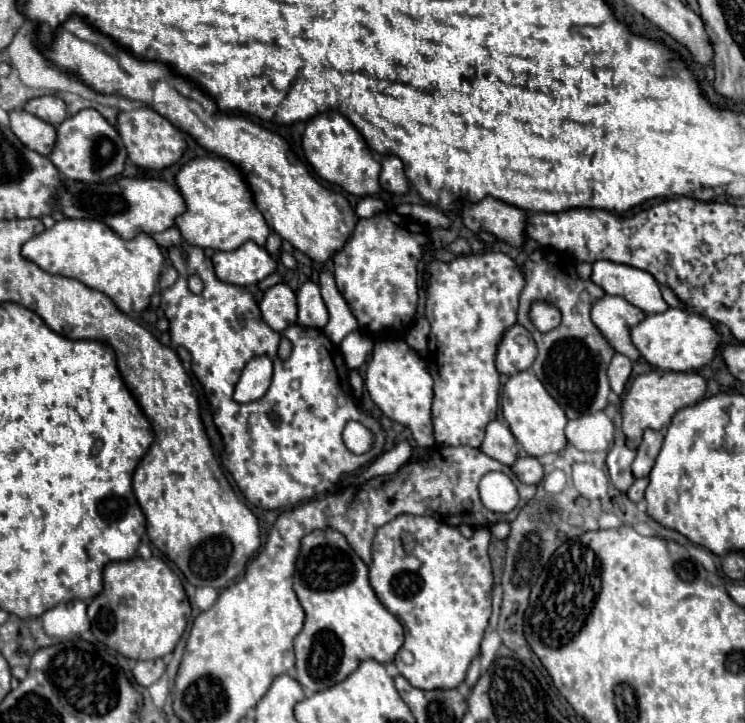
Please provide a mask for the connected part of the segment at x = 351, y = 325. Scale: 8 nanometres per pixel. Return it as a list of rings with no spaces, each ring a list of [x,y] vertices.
[[[320,272],[320,292],[322,292],[322,298],[330,312],[330,322],[324,328],[324,334],[334,344],[340,344],[342,338],[354,330],[358,330],[360,324],[358,324],[356,316],[352,314],[350,306],[344,302],[342,294],[336,290],[336,282],[330,272]]]

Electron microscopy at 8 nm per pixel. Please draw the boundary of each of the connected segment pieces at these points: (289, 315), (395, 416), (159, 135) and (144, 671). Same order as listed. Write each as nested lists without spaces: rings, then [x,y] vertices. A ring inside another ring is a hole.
[[[276,284],[266,290],[262,302],[260,302],[262,318],[264,322],[276,330],[282,332],[288,326],[296,324],[296,294],[286,284]]]
[[[376,342],[372,360],[368,362],[368,374],[364,380],[374,404],[390,418],[410,428],[416,444],[420,448],[434,446],[434,432],[430,420],[432,408],[432,376],[426,370],[424,360],[412,352],[406,342]]]
[[[148,106],[134,108],[130,112],[120,112],[116,130],[128,150],[128,158],[140,168],[148,168],[148,170],[168,168],[182,158],[184,148],[186,148],[182,132],[170,120],[166,120],[164,116],[160,116],[156,110]]]
[[[146,660],[146,662],[136,662],[136,666],[132,668],[132,676],[140,686],[150,686],[160,680],[164,670],[166,664],[162,660]]]

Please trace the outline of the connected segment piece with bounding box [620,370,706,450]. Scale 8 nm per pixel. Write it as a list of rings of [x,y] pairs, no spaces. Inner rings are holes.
[[[650,370],[646,374],[640,374],[632,380],[628,392],[622,398],[622,432],[626,438],[626,446],[630,450],[636,450],[642,442],[642,432],[646,428],[662,430],[672,420],[672,414],[684,406],[696,404],[706,392],[706,382],[700,374],[680,374],[680,372],[660,372]]]

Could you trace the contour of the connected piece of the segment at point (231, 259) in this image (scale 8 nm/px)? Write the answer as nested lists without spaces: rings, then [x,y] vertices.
[[[248,240],[244,246],[232,252],[216,252],[214,258],[216,276],[222,282],[236,286],[252,286],[270,276],[276,270],[276,260],[264,246]]]

